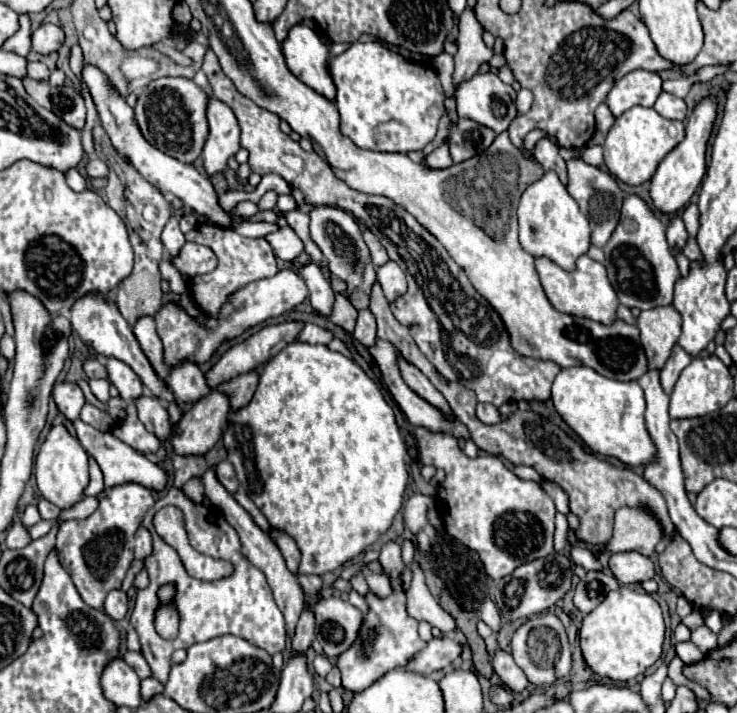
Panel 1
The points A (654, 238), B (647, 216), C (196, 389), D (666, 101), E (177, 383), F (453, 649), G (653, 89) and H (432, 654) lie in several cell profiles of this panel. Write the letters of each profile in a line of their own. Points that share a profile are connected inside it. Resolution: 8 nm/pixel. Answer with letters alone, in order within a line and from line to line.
A B
C E
D
F H
G

